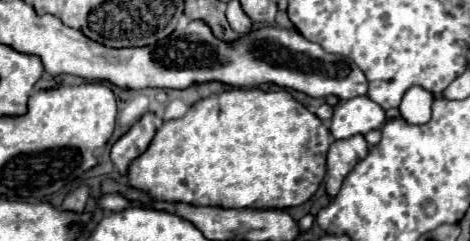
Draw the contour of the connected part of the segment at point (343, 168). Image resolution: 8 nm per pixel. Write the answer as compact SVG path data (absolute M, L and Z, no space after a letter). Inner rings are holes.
M353 136L349 140L337 140L331 144L327 154L327 194L335 198L343 186L347 174L367 156L369 144L363 136Z

